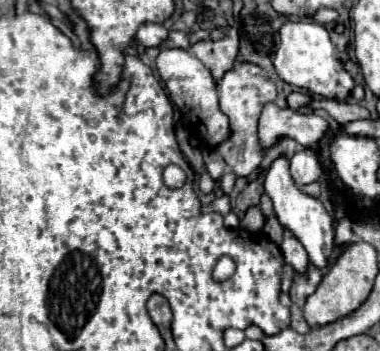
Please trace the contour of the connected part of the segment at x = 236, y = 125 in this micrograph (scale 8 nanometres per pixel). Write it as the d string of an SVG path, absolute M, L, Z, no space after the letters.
M237 63L233 69L229 69L221 77L221 81L217 83L217 91L219 91L221 111L231 121L231 137L227 141L223 141L217 147L217 151L225 159L225 163L229 165L229 169L235 175L247 177L259 167L259 163L263 159L263 153L261 153L261 147L259 147L259 139L257 139L257 121L259 121L261 107L277 97L275 83L269 79L267 71L261 69L259 65Z

